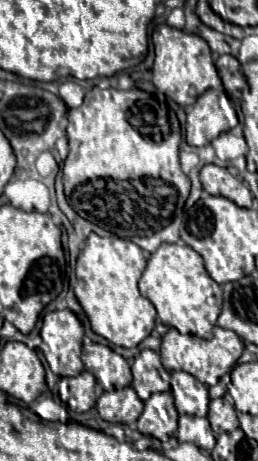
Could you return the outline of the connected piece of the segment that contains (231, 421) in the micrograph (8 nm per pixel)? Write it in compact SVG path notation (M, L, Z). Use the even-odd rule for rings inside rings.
M216 398L216 400L210 402L208 420L210 420L212 430L216 434L220 434L220 432L232 432L232 430L236 430L240 426L238 412L236 412L236 408L226 398Z

